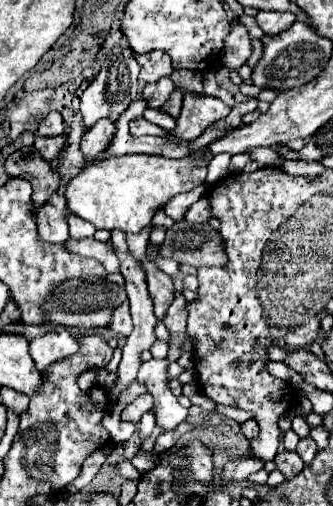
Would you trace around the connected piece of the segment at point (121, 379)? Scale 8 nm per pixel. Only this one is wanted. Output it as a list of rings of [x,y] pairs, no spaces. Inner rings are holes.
[[[113,230],[111,232],[111,244],[113,248],[117,250],[117,256],[121,260],[121,274],[125,278],[125,290],[127,290],[127,298],[129,298],[129,304],[131,304],[131,316],[133,316],[133,332],[127,336],[127,342],[125,346],[121,348],[123,350],[123,358],[121,358],[121,364],[119,364],[119,370],[117,370],[117,380],[115,384],[107,390],[109,398],[111,400],[119,400],[121,394],[135,382],[137,378],[137,372],[139,372],[139,366],[141,366],[141,352],[149,350],[155,342],[155,326],[157,326],[157,318],[155,318],[155,312],[153,312],[153,304],[151,304],[151,296],[149,296],[149,290],[147,290],[147,282],[145,282],[145,272],[141,268],[139,262],[135,262],[131,258],[131,254],[127,252],[127,244],[125,244],[125,232],[119,232],[119,230]]]

